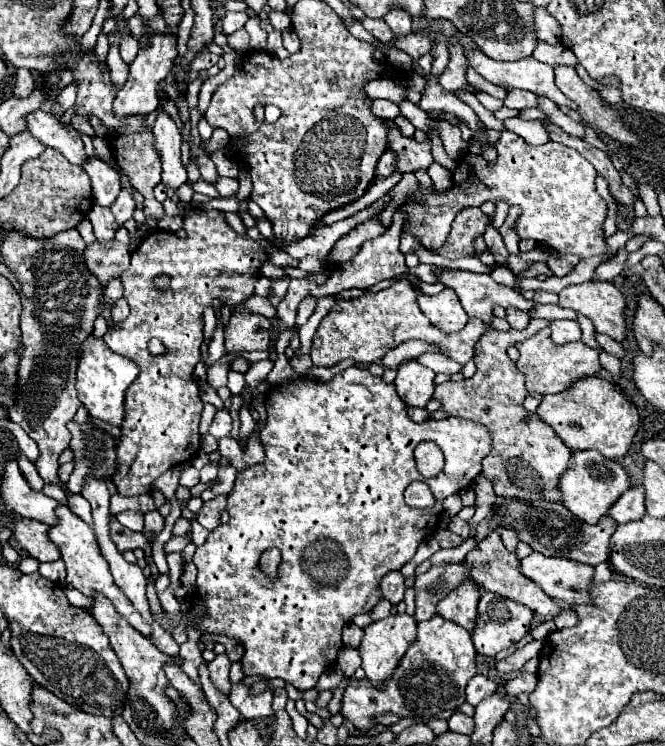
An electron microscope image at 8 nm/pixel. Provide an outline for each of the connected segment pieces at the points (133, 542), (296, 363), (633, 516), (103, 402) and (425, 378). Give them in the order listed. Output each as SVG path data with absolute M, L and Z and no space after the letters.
M114 516L111 518L110 522L110 535L121 553L126 550L141 548L145 552L145 560L152 557L152 544L150 545L143 534L133 532L122 526Z
M294 356L294 358L290 358L289 362L300 376L304 376L304 374L312 368L312 362L308 360L308 356L302 356L302 358L296 358L296 356Z
M632 488L628 492L624 492L610 508L608 514L610 518L614 518L614 522L632 522L632 520L640 520L644 516L644 490Z
M88 334L82 342L82 352L76 368L76 390L80 402L88 408L88 412L112 426L120 426L124 420L124 392L136 380L138 368L128 358L112 352L102 338Z
M414 360L404 362L398 368L398 376L394 380L396 392L406 406L424 408L434 392L434 372L420 366Z

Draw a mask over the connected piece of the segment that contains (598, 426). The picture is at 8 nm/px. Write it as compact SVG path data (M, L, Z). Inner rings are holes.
M582 376L568 390L546 394L538 406L538 416L554 428L570 450L592 448L606 458L624 456L640 428L640 416L628 394L614 382L598 376Z

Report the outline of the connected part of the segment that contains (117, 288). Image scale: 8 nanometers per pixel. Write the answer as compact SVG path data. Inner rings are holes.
M112 278L110 284L104 288L104 294L106 294L104 298L106 298L108 306L114 308L114 302L116 302L118 298L122 298L122 284L120 284L120 280L118 280L118 278Z

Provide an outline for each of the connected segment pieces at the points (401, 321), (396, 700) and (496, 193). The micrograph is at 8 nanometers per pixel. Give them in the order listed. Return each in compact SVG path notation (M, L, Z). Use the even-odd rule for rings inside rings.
M402 278L386 290L366 294L360 298L338 300L334 308L324 316L324 320L320 322L314 334L310 358L314 366L326 366L326 368L336 366L338 362L346 358L354 360L356 364L366 366L366 364L378 362L380 356L396 348L396 344L402 344L406 340L422 340L430 346L440 348L442 354L446 354L454 362L466 364L474 356L474 344L484 332L486 332L486 322L482 322L480 318L472 318L472 316L468 318L466 326L460 332L448 334L432 326L430 320L420 312L416 304L416 290L412 288L410 280Z
M434 614L430 620L418 622L416 640L410 644L410 648L398 662L398 666L394 668L392 676L388 680L384 680L384 688L372 686L370 680L366 680L366 678L362 678L362 680L350 678L348 680L348 686L344 688L342 702L340 702L340 714L342 714L344 722L350 722L356 730L370 730L370 728L378 726L376 718L380 714L396 714L400 718L414 718L414 716L422 716L422 714L434 716L444 710L460 708L464 704L466 682L472 676L476 676L476 660L474 658L476 658L476 650L472 648L470 632L460 628L456 622L450 622L450 620L442 618L440 614Z
M510 130L500 132L496 150L498 150L498 158L494 162L488 162L478 154L466 154L464 158L460 158L462 164L458 164L452 170L452 186L448 188L448 192L436 192L436 188L432 186L430 194L424 194L422 188L418 188L414 198L404 202L398 208L406 214L402 232L412 234L424 248L436 250L446 244L454 214L458 210L467 207L480 207L486 200L508 200L510 206L520 206L520 210L522 210L522 214L518 216L518 220L514 224L514 230L520 238L532 238L548 248L558 250L560 254L576 254L580 258L606 254L606 242L604 242L604 232L602 232L602 224L604 224L604 216L606 216L606 202L596 192L594 166L590 166L586 162L586 158L580 156L580 152L576 152L574 148L568 148L560 142L552 142L552 140L542 146L532 146ZM464 164L468 164L468 170L462 168Z

